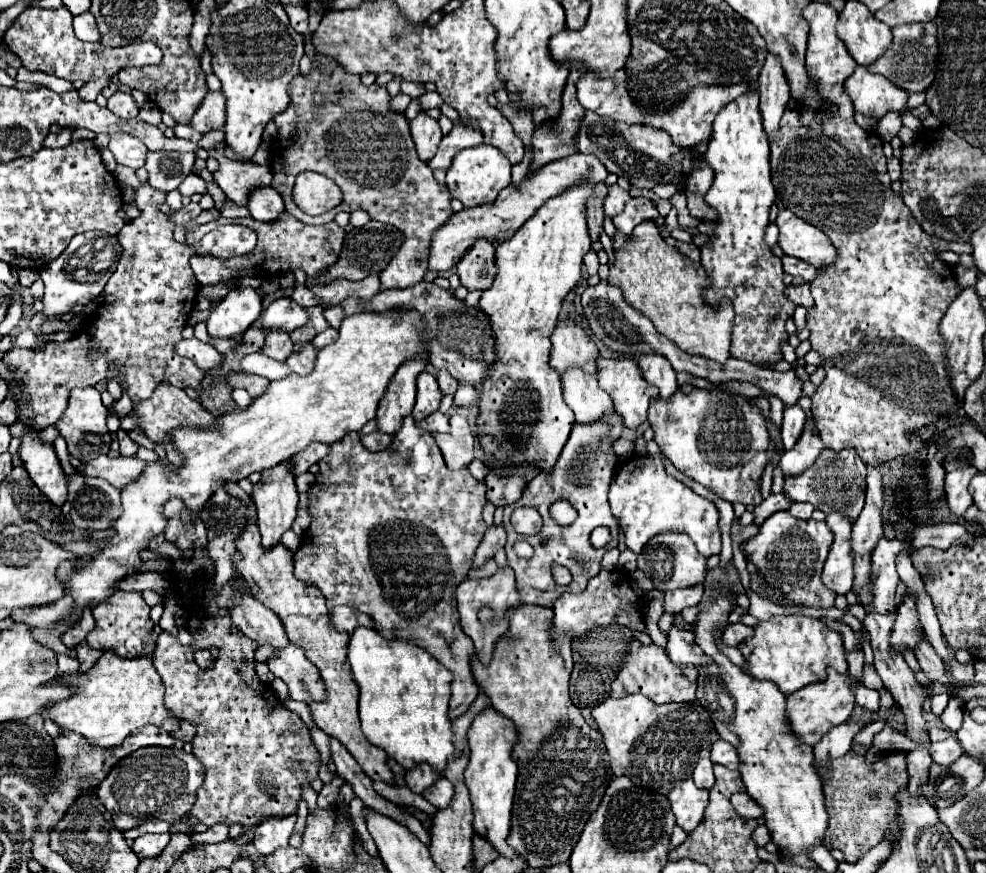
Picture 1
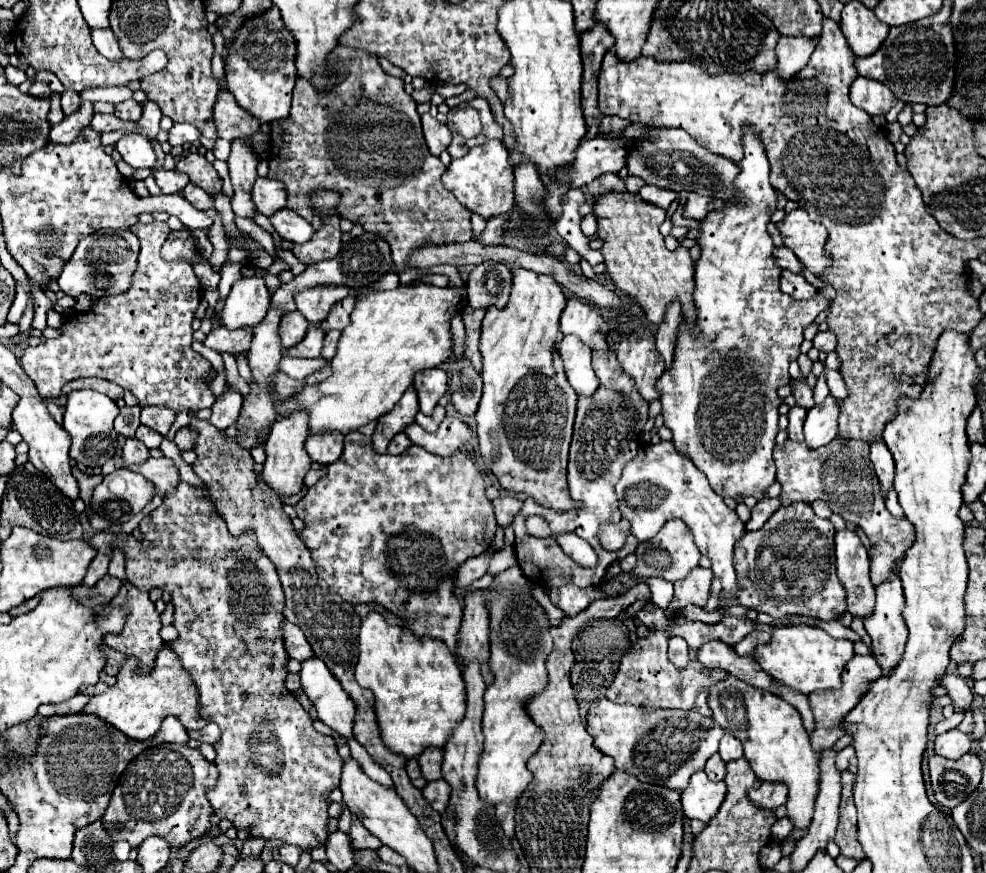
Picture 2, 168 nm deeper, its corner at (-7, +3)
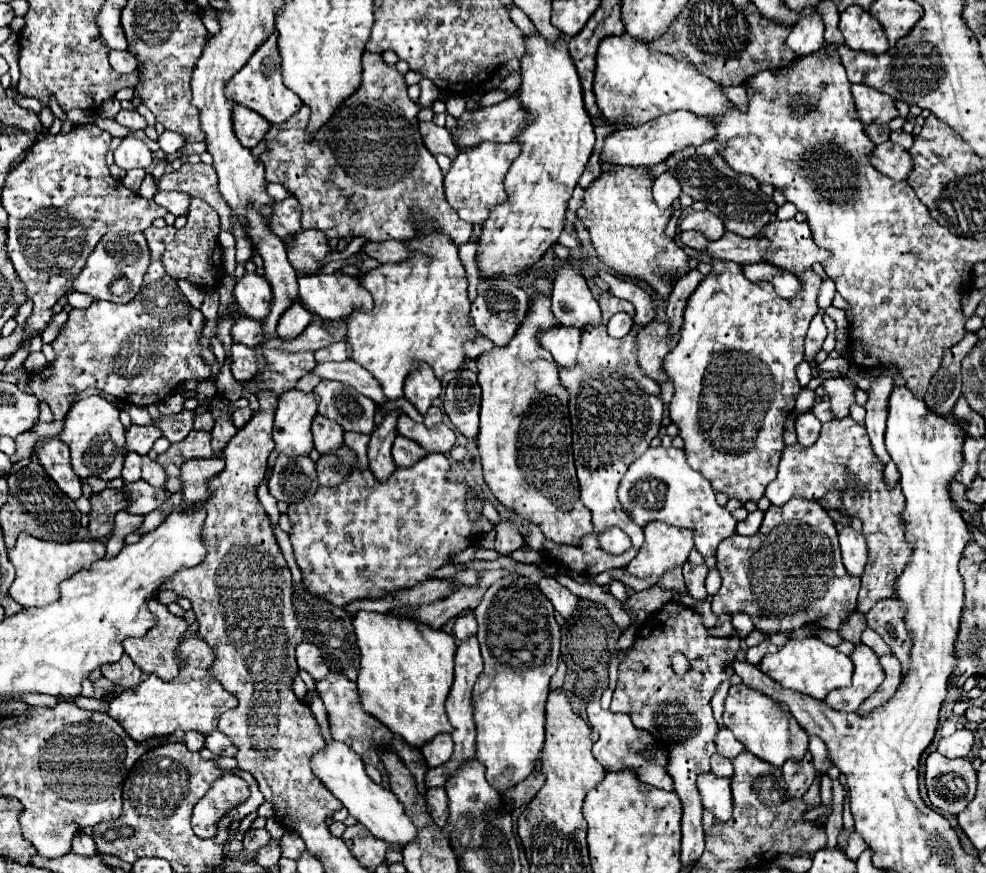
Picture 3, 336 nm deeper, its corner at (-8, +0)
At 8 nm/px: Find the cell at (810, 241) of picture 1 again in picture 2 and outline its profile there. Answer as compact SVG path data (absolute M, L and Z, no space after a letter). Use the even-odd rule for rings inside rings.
M797 208L789 212L785 220L777 224L777 228L783 236L785 246L795 252L801 264L815 276L821 276L821 272L829 266L829 258L823 250L827 240L825 226L809 220L807 212L803 208Z

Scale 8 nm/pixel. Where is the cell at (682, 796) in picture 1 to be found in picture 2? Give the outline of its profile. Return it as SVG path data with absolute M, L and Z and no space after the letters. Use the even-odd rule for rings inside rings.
M695 772L689 786L681 792L683 814L687 818L697 818L709 822L717 814L725 798L725 782L711 782L705 772Z

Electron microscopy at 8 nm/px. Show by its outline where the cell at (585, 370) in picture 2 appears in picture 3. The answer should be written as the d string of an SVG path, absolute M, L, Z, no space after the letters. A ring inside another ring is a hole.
M558 323L550 331L540 331L538 339L540 345L552 353L558 365L562 367L576 365L576 353L580 347L580 331L576 327L566 327Z

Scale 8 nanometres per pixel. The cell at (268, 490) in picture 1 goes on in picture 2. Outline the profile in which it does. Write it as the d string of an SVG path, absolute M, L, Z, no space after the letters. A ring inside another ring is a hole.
M293 412L287 418L281 418L273 424L273 430L265 442L267 460L263 464L263 472L259 474L261 482L277 496L293 496L303 486L303 476L311 468L311 458L305 452L303 444L307 440L307 414L305 412Z

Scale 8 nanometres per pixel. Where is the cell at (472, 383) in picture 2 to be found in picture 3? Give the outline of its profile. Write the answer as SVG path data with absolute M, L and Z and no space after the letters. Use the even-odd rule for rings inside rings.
M464 369L458 379L446 385L444 411L460 435L464 435L468 441L474 441L478 437L480 385L474 371Z

